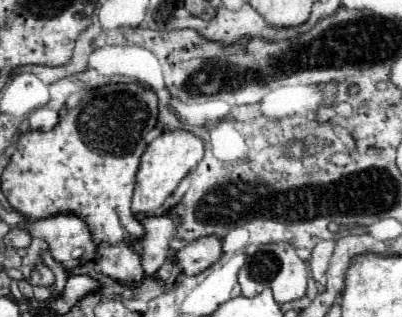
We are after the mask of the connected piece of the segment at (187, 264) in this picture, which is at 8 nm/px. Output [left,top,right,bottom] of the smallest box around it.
[175,235,223,275]

